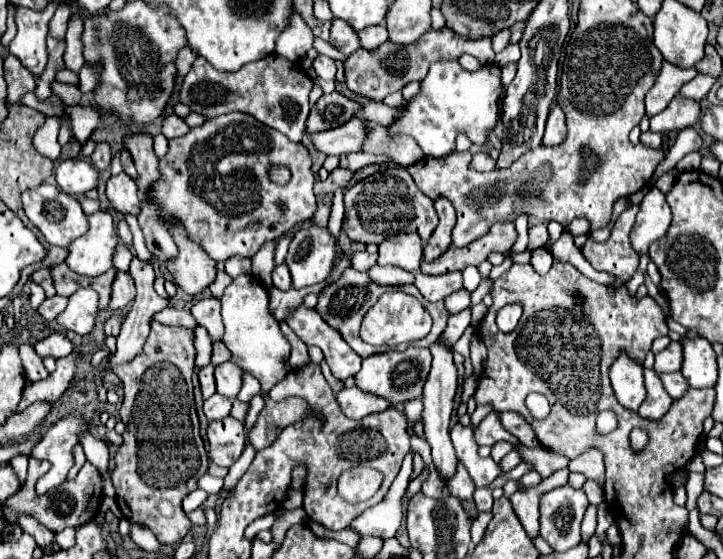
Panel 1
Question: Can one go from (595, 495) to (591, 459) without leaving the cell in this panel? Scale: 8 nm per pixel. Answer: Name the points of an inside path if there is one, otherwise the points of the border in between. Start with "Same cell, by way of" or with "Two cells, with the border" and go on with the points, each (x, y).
Two cells, with the border (588, 479), (594, 480), (602, 489), (604, 489)

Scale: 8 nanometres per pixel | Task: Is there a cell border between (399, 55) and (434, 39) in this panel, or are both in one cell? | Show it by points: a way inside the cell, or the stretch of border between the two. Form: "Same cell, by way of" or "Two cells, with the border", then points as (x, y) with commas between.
Same cell, by way of (418, 50)

